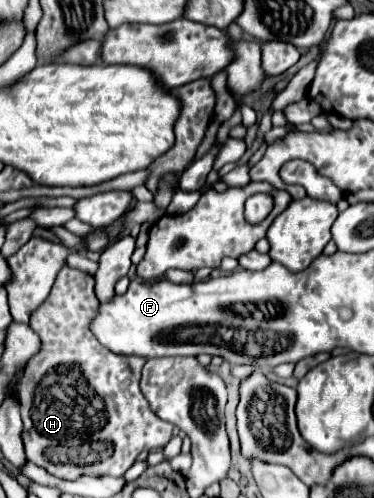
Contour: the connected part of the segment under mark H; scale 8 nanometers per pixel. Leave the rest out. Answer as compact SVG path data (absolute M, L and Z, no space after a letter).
M65 264L55 278L49 298L35 312L31 312L29 318L29 326L41 338L41 350L37 352L37 356L33 356L33 360L29 360L25 376L19 384L21 416L25 424L25 456L27 460L35 462L51 476L61 480L77 480L81 476L105 474L123 476L143 450L163 448L173 436L173 426L151 412L149 402L139 390L141 368L145 360L137 356L119 356L111 350L105 350L89 330L89 324L97 314L99 306L93 286L95 280L91 274Z

